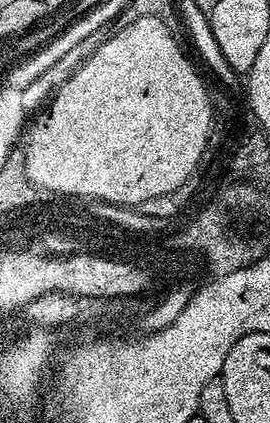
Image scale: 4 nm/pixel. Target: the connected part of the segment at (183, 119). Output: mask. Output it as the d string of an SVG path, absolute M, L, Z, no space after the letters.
M155 18L136 20L136 24L121 27L115 32L112 40L104 43L72 77L57 89L53 97L49 99L44 112L39 113L34 119L39 118L34 123L33 121L29 123L31 126L26 134L24 150L30 156L30 174L33 174L38 182L42 182L42 185L52 186L54 189L78 190L78 193L95 194L97 200L115 203L125 208L137 207L144 200L164 196L176 190L178 182L190 173L190 168L194 166L195 159L198 158L199 150L202 150L203 139L206 136L208 107L202 92L202 87L206 85L206 82L203 76L201 77L194 71L193 64L182 55L182 50L174 38L177 37L172 31Z

